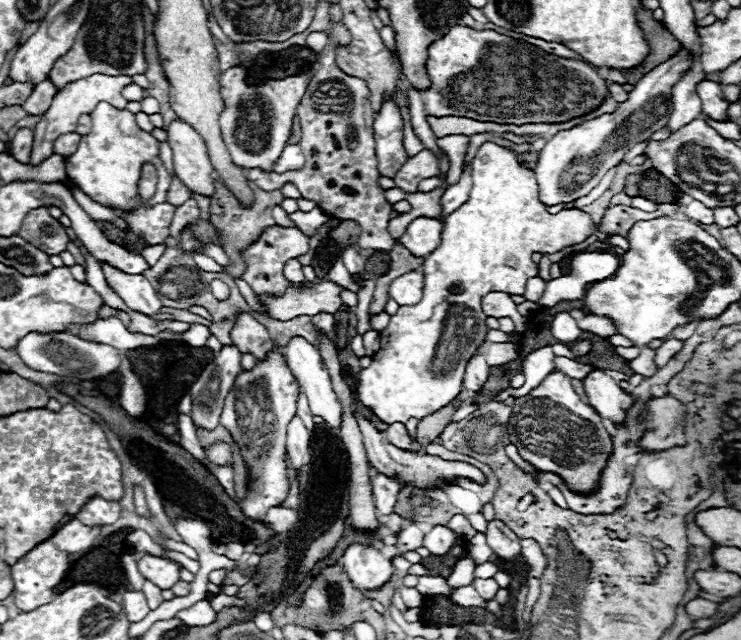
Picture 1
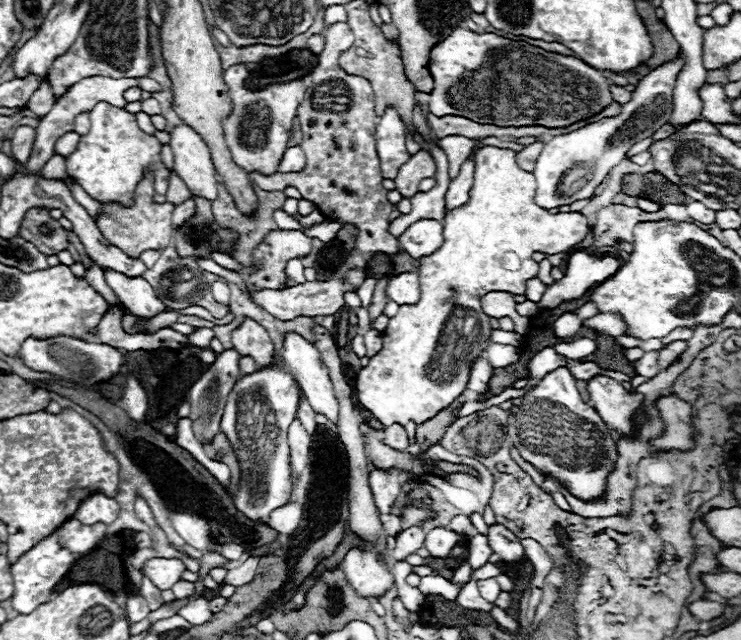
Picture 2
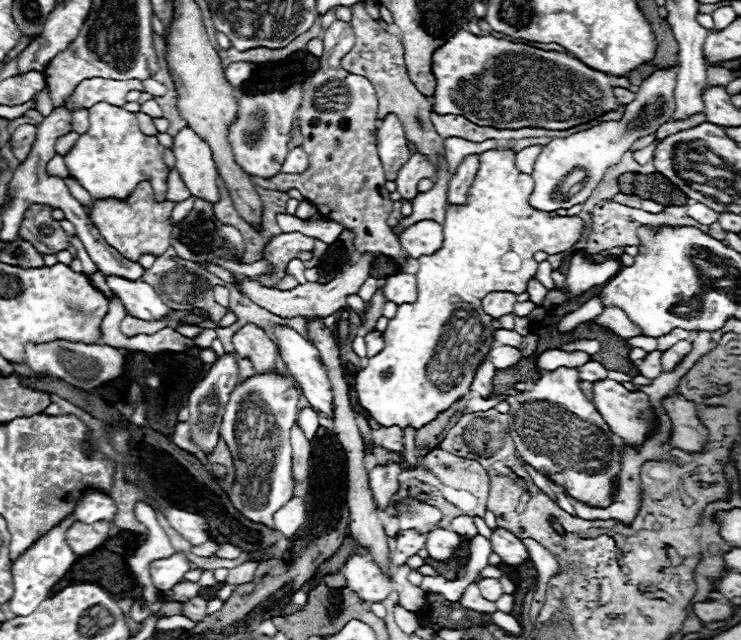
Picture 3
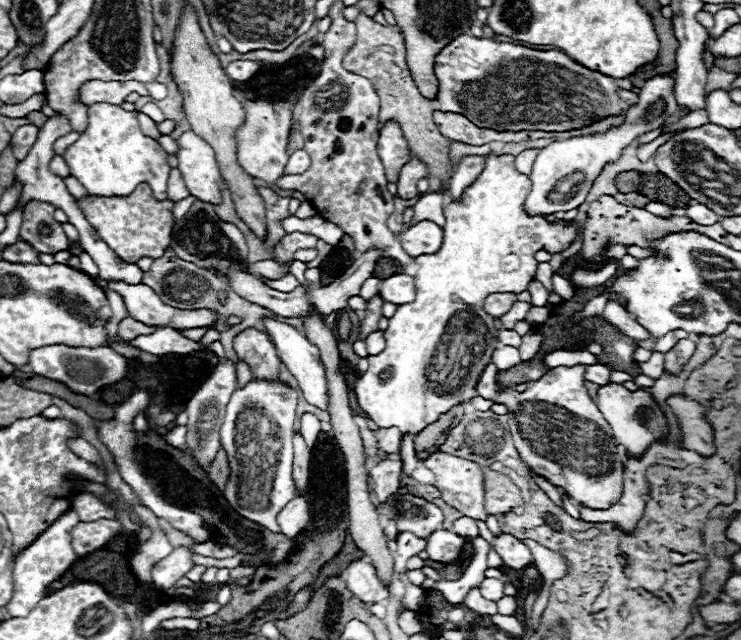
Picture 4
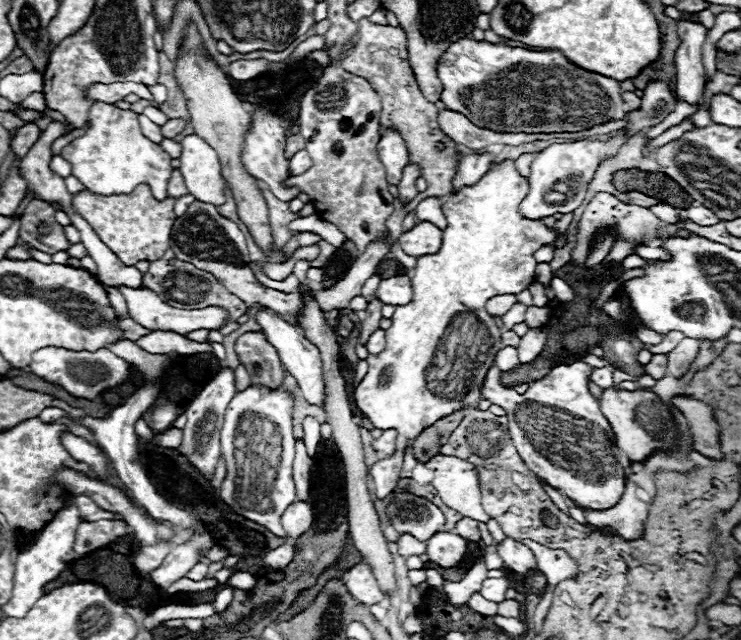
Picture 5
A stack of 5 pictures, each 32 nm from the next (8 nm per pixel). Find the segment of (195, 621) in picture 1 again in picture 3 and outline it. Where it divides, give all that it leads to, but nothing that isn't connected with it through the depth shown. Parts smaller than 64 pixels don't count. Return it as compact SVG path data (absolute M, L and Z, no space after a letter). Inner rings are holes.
M200 596L188 600L188 602L186 602L186 618L196 620L196 622L204 620L204 618L206 618L206 600L200 598Z

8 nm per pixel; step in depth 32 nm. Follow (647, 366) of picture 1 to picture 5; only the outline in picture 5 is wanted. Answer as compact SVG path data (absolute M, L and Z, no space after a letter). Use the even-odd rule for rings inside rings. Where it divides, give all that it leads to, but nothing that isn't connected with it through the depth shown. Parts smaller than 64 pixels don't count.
M654 354L652 362L646 364L644 370L646 370L648 376L652 376L652 378L658 380L658 378L666 376L666 372L668 372L668 358L664 354Z

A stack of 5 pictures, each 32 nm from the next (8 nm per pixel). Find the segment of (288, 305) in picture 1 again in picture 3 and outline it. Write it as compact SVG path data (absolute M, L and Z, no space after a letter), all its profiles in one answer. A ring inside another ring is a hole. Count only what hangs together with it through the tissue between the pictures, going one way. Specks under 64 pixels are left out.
M366 252L360 256L360 260L352 266L348 266L340 276L336 276L332 282L328 284L318 284L318 282L306 282L306 284L298 284L294 290L288 290L288 292L282 292L282 290L274 290L274 288L266 288L262 286L260 282L252 280L252 278L246 278L246 276L238 276L236 280L236 288L246 296L250 298L254 304L266 308L268 312L280 316L280 318L296 318L296 316L304 316L304 318L312 318L314 314L316 316L330 316L342 308L346 308L346 298L350 294L358 294L362 282L370 276L370 270L372 270L372 262L374 262L376 254L372 252Z

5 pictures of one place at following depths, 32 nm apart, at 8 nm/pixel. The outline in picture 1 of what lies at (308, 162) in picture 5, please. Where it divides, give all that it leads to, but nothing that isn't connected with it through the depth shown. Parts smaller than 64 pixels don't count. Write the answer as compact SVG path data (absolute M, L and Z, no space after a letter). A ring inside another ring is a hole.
M286 146L280 160L274 164L274 172L288 172L288 170L300 170L304 166L304 154L300 146Z

